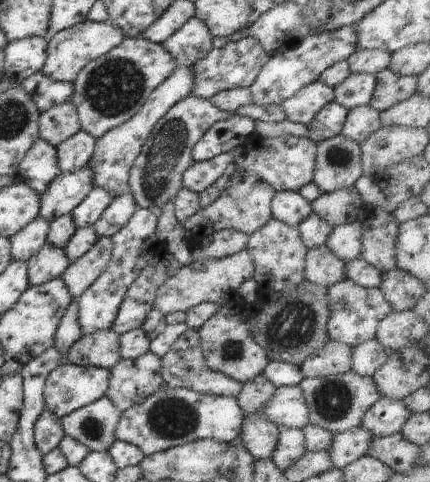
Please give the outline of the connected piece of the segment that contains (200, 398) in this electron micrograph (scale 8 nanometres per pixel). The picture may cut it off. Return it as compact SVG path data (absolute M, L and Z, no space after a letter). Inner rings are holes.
M164 385L147 396L144 402L121 411L115 438L136 446L145 457L202 439L230 444L240 436L244 416L237 398Z

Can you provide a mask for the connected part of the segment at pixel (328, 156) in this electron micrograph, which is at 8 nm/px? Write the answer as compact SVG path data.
M340 133L338 136L316 143L316 148L313 183L320 188L322 193L330 193L355 186L356 180L363 175L361 144L354 142L351 138L346 138Z

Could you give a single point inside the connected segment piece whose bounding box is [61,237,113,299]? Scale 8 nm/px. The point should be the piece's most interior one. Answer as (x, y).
(79, 275)

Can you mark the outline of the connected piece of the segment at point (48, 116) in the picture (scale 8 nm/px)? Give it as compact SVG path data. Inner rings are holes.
M72 102L52 106L40 113L39 138L57 147L81 130L81 124Z

